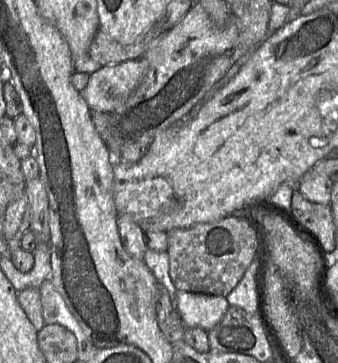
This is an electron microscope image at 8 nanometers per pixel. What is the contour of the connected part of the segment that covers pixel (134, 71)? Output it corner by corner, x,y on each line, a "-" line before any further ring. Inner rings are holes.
144,57
102,66
90,74
82,97
89,109
109,114
121,112
146,70

